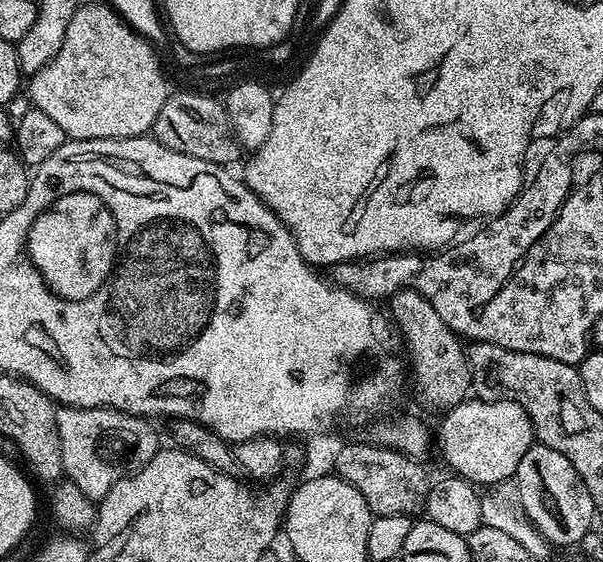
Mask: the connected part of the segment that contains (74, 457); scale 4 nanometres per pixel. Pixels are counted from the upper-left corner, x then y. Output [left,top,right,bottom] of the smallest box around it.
[58,406,160,500]

